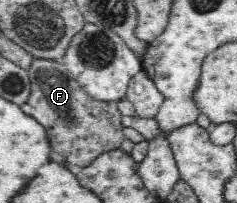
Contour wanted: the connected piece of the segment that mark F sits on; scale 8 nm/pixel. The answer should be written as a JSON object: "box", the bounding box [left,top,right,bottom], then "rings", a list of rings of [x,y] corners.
{"box":[20,56,125,168],"rings":[[[33,56],[28,72],[30,94],[20,107],[44,127],[53,154],[59,155],[68,164],[84,168],[100,154],[120,148],[125,139],[125,126],[116,102],[90,97],[80,83],[68,74],[64,63]]]}

